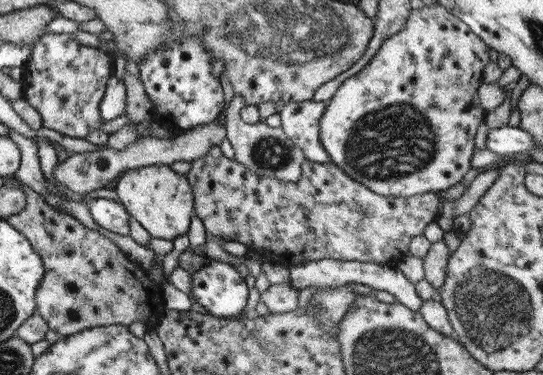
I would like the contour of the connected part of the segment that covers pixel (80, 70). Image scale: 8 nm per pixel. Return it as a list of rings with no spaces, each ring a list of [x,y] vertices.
[[[71,32],[46,33],[40,37],[31,50],[29,61],[26,61],[17,76],[23,84],[23,98],[35,108],[42,117],[43,126],[52,128],[70,138],[86,138],[95,130],[103,130],[114,134],[128,124],[126,112],[114,120],[104,121],[99,113],[99,106],[106,93],[106,86],[113,76],[112,56],[100,48],[80,45],[77,39],[72,38]]]

